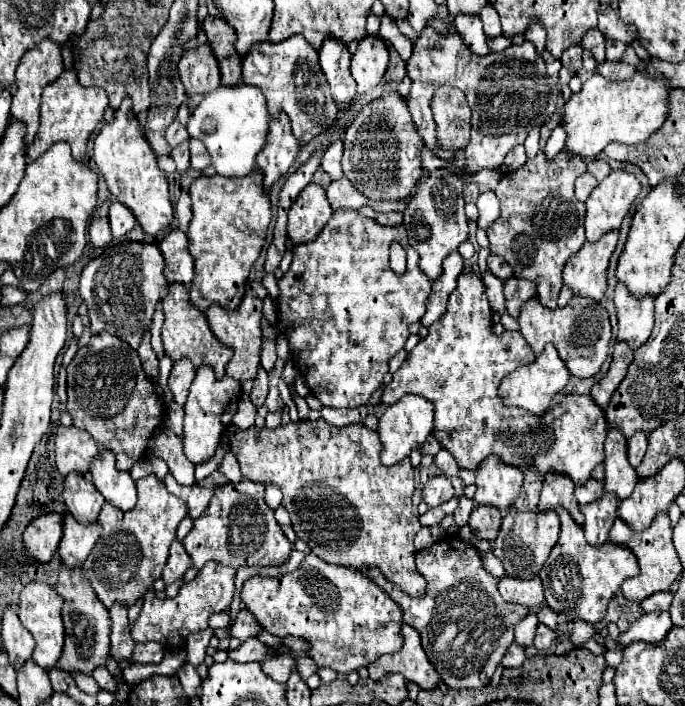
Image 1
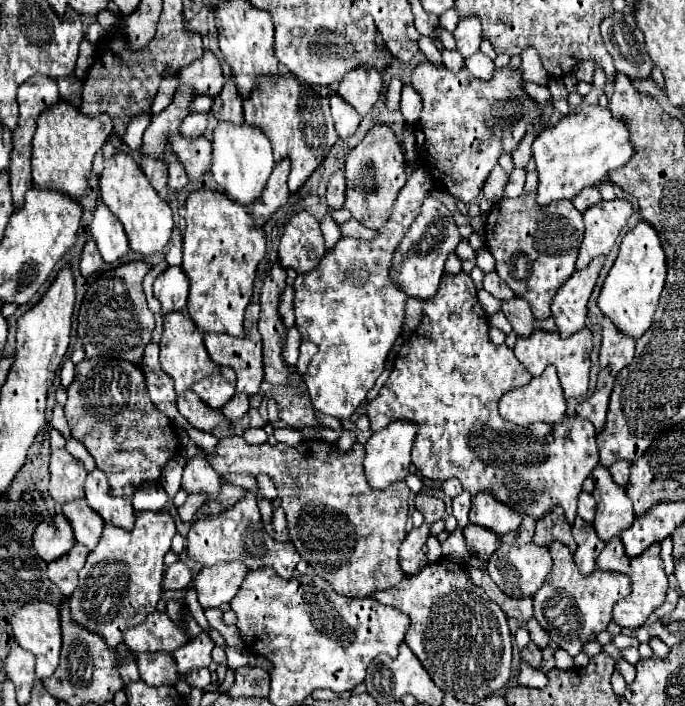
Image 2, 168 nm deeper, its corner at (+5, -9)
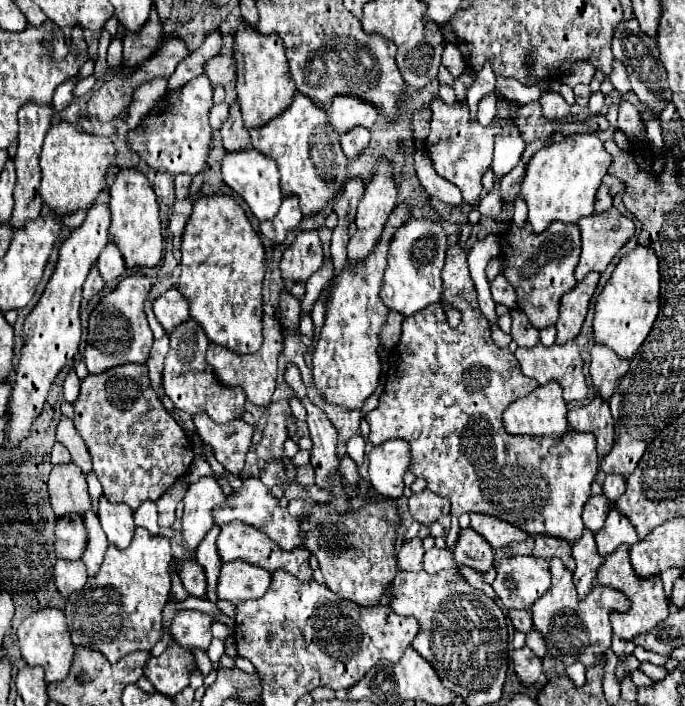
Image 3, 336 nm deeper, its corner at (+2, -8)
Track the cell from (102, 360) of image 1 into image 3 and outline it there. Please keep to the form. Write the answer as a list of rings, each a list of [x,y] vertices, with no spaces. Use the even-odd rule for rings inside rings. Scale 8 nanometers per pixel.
[[[126,364],[122,368],[112,368],[102,376],[88,376],[82,382],[78,400],[74,402],[74,412],[74,426],[90,450],[94,474],[104,488],[106,500],[112,504],[128,504],[136,510],[146,500],[156,502],[180,476],[186,474],[194,460],[194,450],[186,432],[164,410],[158,394],[154,392],[146,364]]]

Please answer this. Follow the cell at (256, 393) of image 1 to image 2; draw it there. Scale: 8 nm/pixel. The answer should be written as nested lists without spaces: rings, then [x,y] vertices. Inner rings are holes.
[[[191,389],[177,395],[177,409],[193,427],[197,427],[201,431],[207,431],[207,433],[213,433],[217,437],[229,437],[233,433],[241,435],[241,431],[247,429],[247,427],[263,427],[265,425],[263,417],[259,415],[259,411],[255,407],[251,407],[245,413],[243,419],[227,421],[221,411],[213,411],[213,409],[209,411],[201,403],[199,395],[195,391],[191,391]]]

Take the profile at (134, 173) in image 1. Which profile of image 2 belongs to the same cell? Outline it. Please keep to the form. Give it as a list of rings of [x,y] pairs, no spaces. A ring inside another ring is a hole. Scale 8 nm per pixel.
[[[117,151],[111,157],[103,159],[103,171],[97,179],[101,199],[103,203],[113,211],[113,215],[123,223],[129,247],[135,253],[151,255],[161,251],[173,231],[173,213],[171,207],[157,195],[157,191],[147,181],[145,173],[139,169],[139,165],[133,161],[131,155],[125,155],[123,151]]]

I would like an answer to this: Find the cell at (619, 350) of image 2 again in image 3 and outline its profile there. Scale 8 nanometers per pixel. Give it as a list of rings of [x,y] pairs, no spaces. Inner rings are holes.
[[[594,344],[590,350],[592,362],[590,362],[590,378],[594,384],[596,394],[608,402],[614,394],[614,390],[618,388],[622,376],[626,374],[628,368],[628,360],[618,360],[618,356],[614,356],[614,352],[610,352],[608,348],[602,348],[602,344]]]

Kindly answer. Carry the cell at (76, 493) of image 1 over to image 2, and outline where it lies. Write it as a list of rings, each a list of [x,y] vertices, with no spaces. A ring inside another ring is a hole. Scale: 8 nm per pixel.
[[[79,499],[79,501],[67,501],[63,503],[61,507],[61,513],[67,517],[67,521],[71,523],[73,531],[75,531],[75,539],[83,545],[91,549],[95,549],[99,537],[101,537],[101,531],[103,531],[103,517],[99,513],[95,513],[85,499]]]

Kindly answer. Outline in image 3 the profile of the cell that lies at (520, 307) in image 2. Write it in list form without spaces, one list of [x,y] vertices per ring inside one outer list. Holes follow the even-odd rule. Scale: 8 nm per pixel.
[[[514,308],[510,316],[512,316],[512,334],[510,334],[512,340],[520,348],[534,348],[538,344],[538,330],[532,328],[532,324],[526,320],[526,316],[522,316],[518,308]]]

